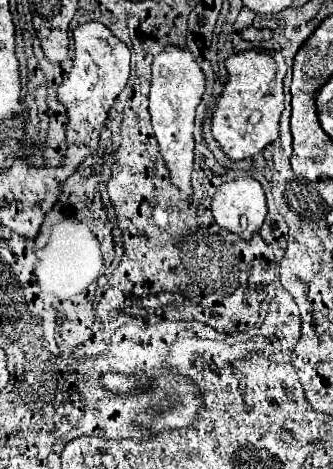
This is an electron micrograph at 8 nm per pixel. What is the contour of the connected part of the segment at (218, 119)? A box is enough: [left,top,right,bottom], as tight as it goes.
[212,50,286,160]

